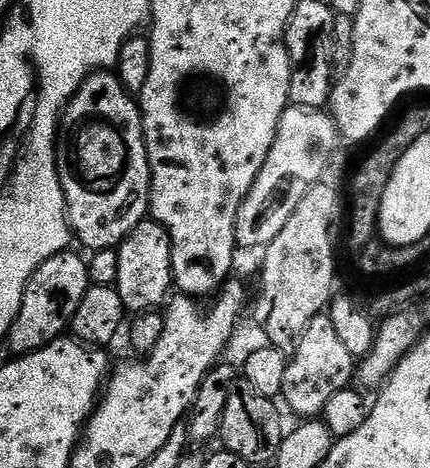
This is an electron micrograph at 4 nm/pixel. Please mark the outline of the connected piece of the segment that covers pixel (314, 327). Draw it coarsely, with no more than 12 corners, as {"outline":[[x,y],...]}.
{"outline":[[327,316],[311,320],[283,375],[301,420],[355,378],[355,359]]}

